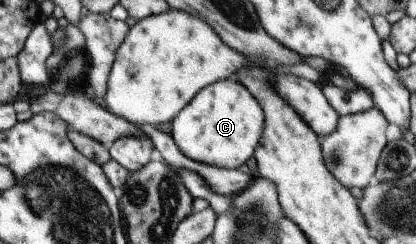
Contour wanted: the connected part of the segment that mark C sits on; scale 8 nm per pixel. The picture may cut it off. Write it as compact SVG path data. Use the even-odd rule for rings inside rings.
M224 80L200 91L172 123L174 140L188 158L210 166L240 169L264 136L266 114L252 92L238 80Z

